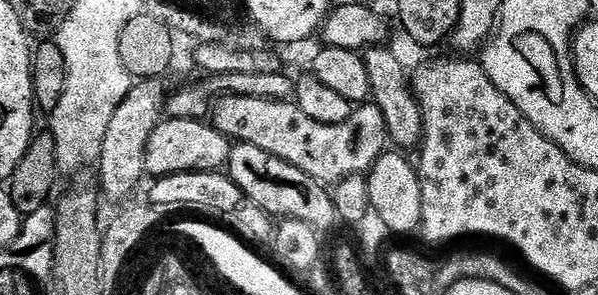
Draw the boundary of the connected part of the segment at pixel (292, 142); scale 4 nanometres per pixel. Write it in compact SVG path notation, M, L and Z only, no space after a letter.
M227 95L212 106L210 122L216 127L216 131L233 143L254 144L254 148L262 148L262 152L270 152L270 156L278 156L294 164L294 168L306 172L306 176L321 184L335 184L343 178L367 175L386 150L384 117L379 106L375 104L357 105L350 117L342 120L342 124L318 124L318 120L310 120L310 116L306 116L306 112L302 112L302 108L298 108L292 100L276 101L270 98L258 99L254 96Z

